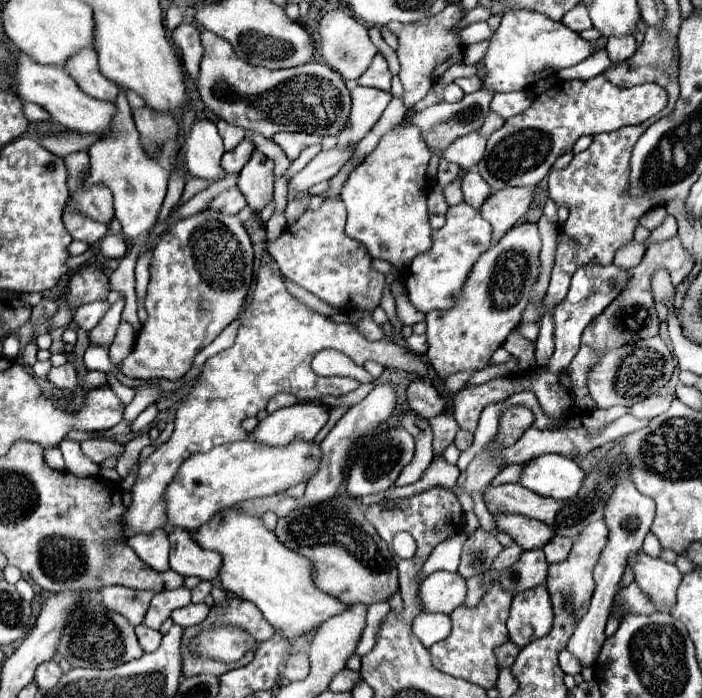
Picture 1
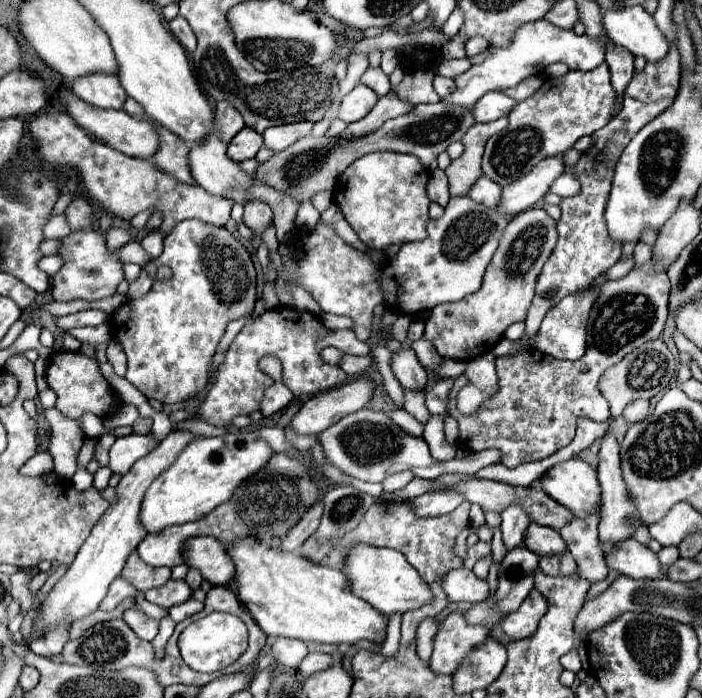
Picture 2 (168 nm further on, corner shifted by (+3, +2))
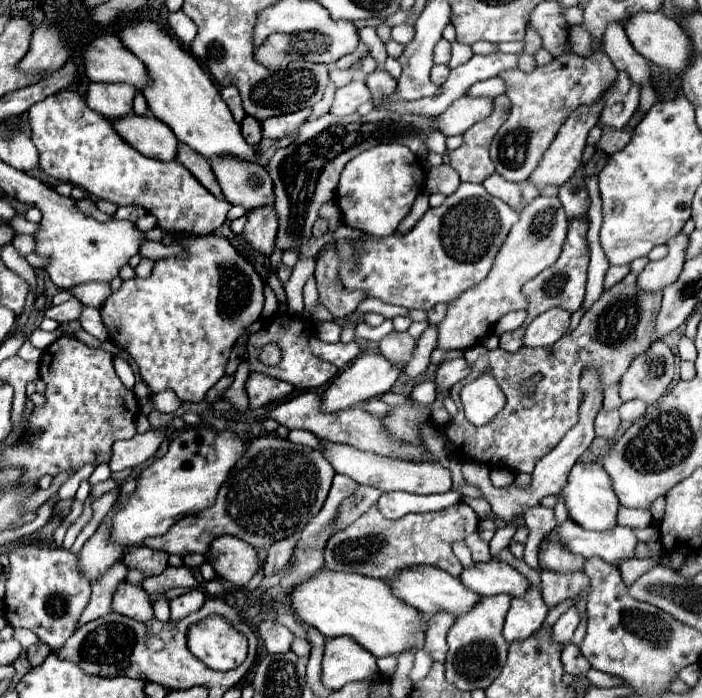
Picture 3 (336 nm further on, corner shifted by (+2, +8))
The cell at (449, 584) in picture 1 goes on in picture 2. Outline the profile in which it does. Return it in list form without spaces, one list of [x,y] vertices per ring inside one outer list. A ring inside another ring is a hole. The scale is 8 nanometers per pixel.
[[[460,567],[450,571],[444,579],[444,591],[450,601],[468,601],[468,603],[480,603],[490,595],[490,587],[486,579],[478,579],[474,571]]]

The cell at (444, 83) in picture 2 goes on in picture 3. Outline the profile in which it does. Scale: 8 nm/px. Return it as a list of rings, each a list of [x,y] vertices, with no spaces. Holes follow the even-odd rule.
[[[433,65],[433,69],[431,69],[431,81],[435,85],[443,85],[447,81],[447,77],[449,77],[449,71],[451,69],[447,65]]]

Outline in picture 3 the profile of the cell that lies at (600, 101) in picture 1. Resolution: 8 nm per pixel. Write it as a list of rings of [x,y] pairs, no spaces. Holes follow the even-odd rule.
[[[597,49],[591,57],[569,53],[553,59],[549,65],[535,67],[533,73],[513,69],[501,73],[501,77],[509,83],[507,97],[511,99],[511,113],[493,137],[491,161],[501,177],[513,183],[521,183],[537,167],[541,155],[555,139],[563,121],[577,107],[593,105],[595,101],[599,101],[615,81],[617,69],[611,59],[601,49]]]

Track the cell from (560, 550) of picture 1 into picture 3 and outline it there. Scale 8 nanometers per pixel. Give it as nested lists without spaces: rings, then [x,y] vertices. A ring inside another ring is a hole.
[[[547,569],[541,573],[541,593],[547,605],[557,605],[565,599],[577,597],[585,587],[589,587],[589,579],[581,571],[555,573]]]

